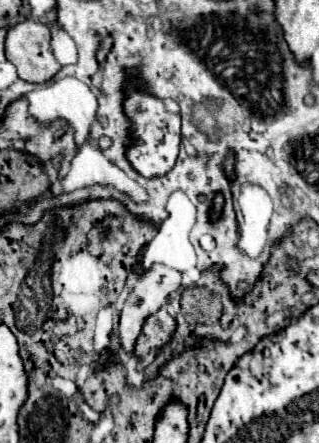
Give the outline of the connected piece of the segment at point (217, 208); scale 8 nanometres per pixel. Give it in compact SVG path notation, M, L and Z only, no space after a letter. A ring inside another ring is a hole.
M217 191L215 197L213 197L213 201L211 201L211 207L209 207L209 219L211 219L211 221L217 221L217 219L221 217L221 213L223 213L223 205L225 205L223 193Z

